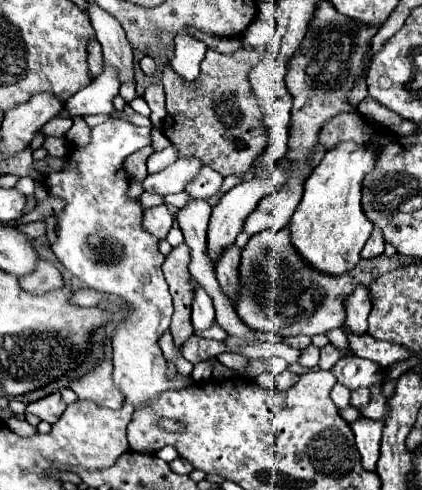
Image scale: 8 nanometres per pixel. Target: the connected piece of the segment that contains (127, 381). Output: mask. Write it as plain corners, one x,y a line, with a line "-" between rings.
108,120
92,128
90,144
74,146
76,150
64,156
64,162
66,162
64,168
60,172
46,174
46,180
44,180
48,194
62,198
66,202
64,210
56,214
58,226
56,226
56,240
52,244
52,252
56,254
60,264
64,264
64,268
70,270
88,288
94,288
98,292
118,294
132,308
132,314
124,322
120,322
112,338
112,348
114,348
112,378
114,378
116,388
122,392
124,402
130,404
134,410
148,406
152,400
156,400
166,390
182,390
190,386
190,376
182,376
176,372
172,378
168,378
168,362
158,346
158,338
168,330
170,318
174,312
172,296
168,292
168,284
160,270
164,256
158,250
160,240
142,226
144,208
140,200
132,200
128,196
130,180
124,168
124,160
126,156
144,148
150,142
152,142
152,126
138,127
122,122
122,120

